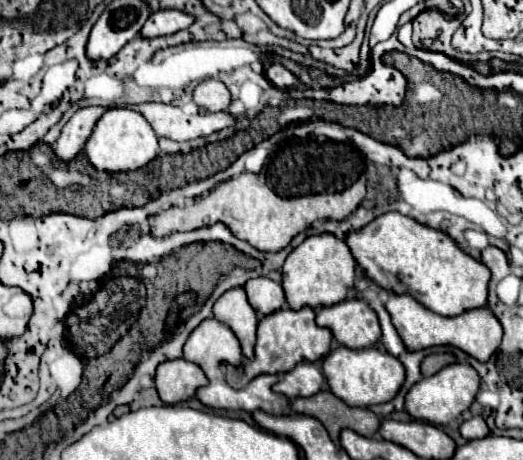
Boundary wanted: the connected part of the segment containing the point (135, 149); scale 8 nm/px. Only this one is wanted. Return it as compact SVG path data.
M113 107L113 109L107 109L105 115L97 121L93 135L87 141L85 155L95 165L97 171L119 173L119 171L141 169L143 165L147 165L149 161L153 161L159 155L157 135L141 113L131 111L131 109Z

